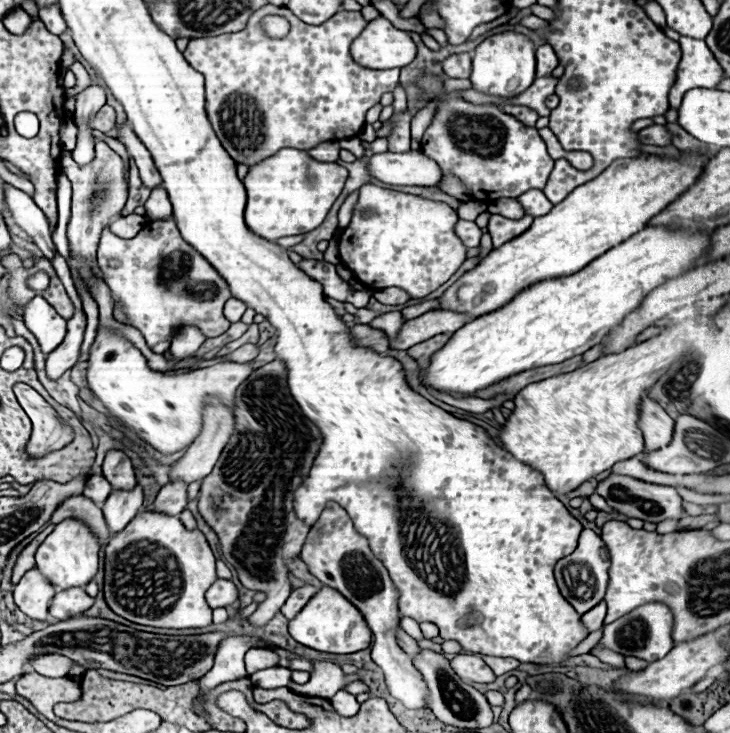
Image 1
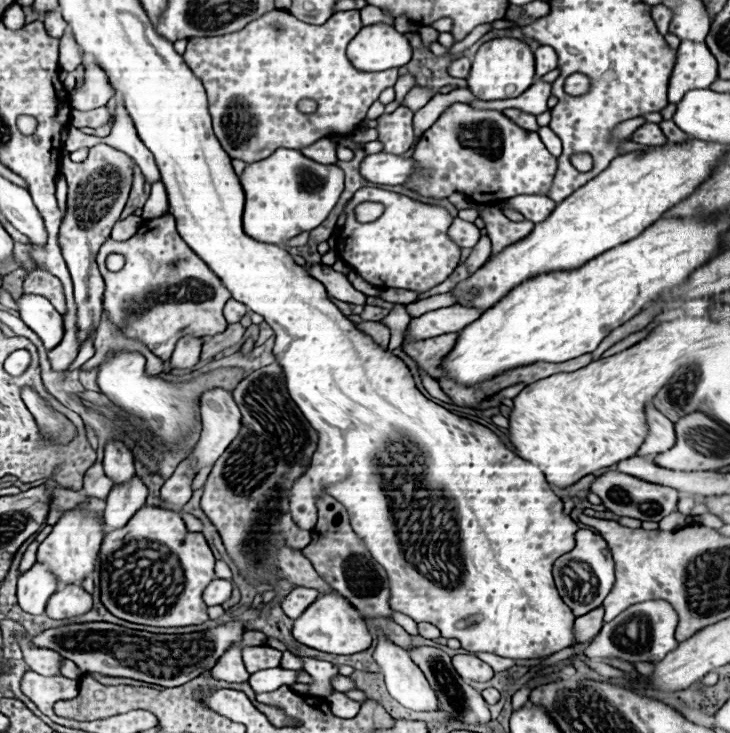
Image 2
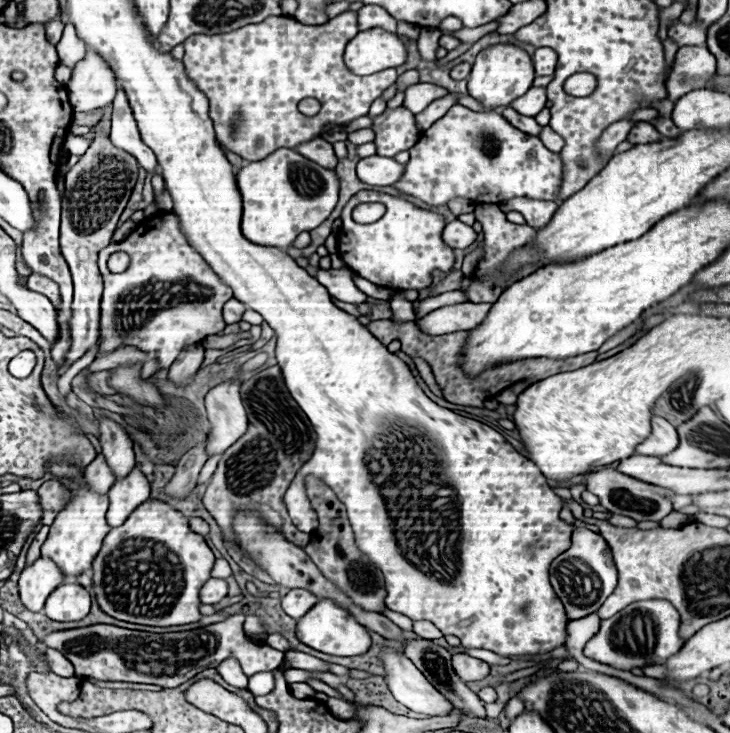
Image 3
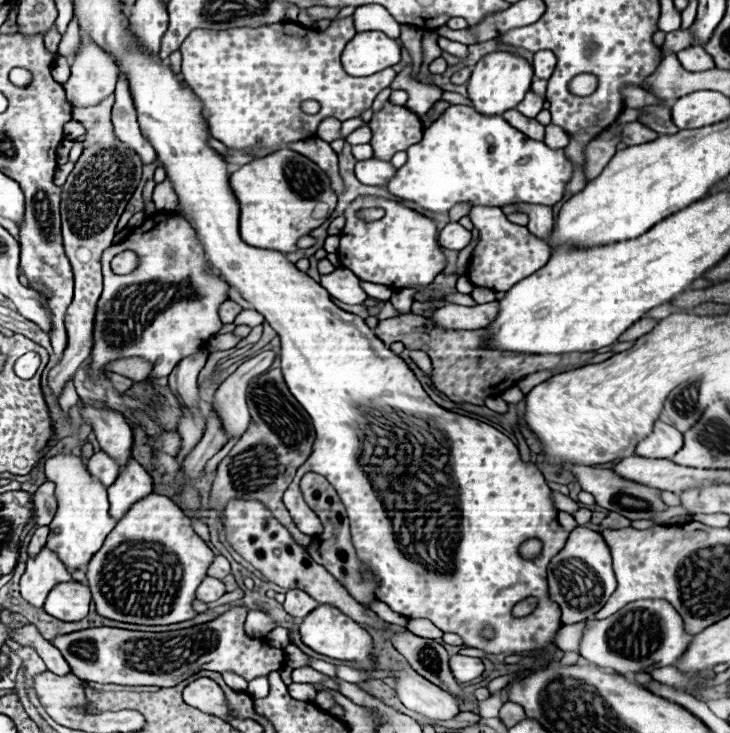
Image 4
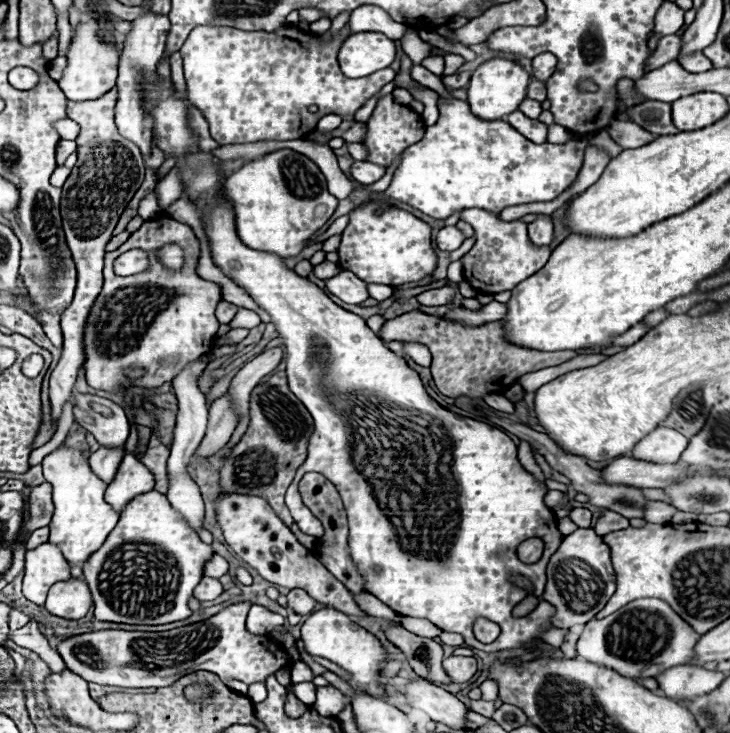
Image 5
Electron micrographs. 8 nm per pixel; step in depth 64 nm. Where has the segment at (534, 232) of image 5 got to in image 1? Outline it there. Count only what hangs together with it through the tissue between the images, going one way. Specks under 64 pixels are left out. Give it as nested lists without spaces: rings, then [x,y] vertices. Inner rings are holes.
[[[528,190],[518,198],[518,202],[524,206],[524,212],[532,214],[534,218],[544,216],[544,214],[548,214],[552,210],[552,204],[546,200],[542,190]]]

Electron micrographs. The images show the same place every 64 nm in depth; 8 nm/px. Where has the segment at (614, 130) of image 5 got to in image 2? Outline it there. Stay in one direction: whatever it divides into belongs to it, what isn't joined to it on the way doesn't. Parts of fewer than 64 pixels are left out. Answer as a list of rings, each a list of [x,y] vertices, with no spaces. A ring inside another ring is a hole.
[[[652,122],[640,126],[640,128],[632,134],[630,140],[632,140],[632,142],[638,142],[638,144],[646,144],[646,146],[662,146],[662,144],[666,144],[664,132],[660,130],[658,124],[652,124]]]

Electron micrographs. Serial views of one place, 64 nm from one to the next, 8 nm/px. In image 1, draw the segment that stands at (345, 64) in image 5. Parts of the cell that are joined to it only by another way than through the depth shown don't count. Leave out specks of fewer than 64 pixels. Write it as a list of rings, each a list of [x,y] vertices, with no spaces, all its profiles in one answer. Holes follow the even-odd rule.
[[[378,16],[370,20],[358,40],[352,42],[352,58],[364,68],[388,70],[404,68],[416,58],[416,44],[410,38],[410,32],[398,30]]]

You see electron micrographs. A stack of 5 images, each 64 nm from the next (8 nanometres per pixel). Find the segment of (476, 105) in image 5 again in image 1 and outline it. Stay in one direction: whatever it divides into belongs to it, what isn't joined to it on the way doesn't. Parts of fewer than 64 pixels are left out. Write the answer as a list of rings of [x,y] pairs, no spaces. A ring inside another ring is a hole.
[[[502,32],[486,38],[480,42],[474,50],[472,58],[472,86],[478,92],[484,94],[496,94],[496,96],[518,96],[522,94],[536,76],[536,56],[534,56],[534,44],[528,36],[518,32]]]

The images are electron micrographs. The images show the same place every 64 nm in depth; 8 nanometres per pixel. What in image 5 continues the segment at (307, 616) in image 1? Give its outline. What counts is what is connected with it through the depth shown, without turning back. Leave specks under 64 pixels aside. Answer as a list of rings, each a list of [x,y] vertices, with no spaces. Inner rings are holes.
[[[322,608],[316,610],[308,616],[308,620],[302,624],[302,634],[300,634],[306,652],[312,656],[322,656],[330,662],[336,662],[342,666],[346,672],[352,674],[352,680],[346,680],[352,688],[358,692],[366,692],[370,696],[382,698],[382,688],[378,684],[378,670],[380,664],[386,660],[386,652],[380,646],[378,638],[354,624],[346,614],[334,610],[334,608]]]

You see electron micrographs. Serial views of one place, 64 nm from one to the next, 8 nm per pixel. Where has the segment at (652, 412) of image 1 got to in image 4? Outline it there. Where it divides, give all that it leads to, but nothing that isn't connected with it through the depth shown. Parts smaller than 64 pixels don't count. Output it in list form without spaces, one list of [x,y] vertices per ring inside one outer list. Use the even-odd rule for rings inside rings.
[[[656,420],[654,430],[636,446],[636,456],[670,458],[682,448],[682,434],[662,420]]]

